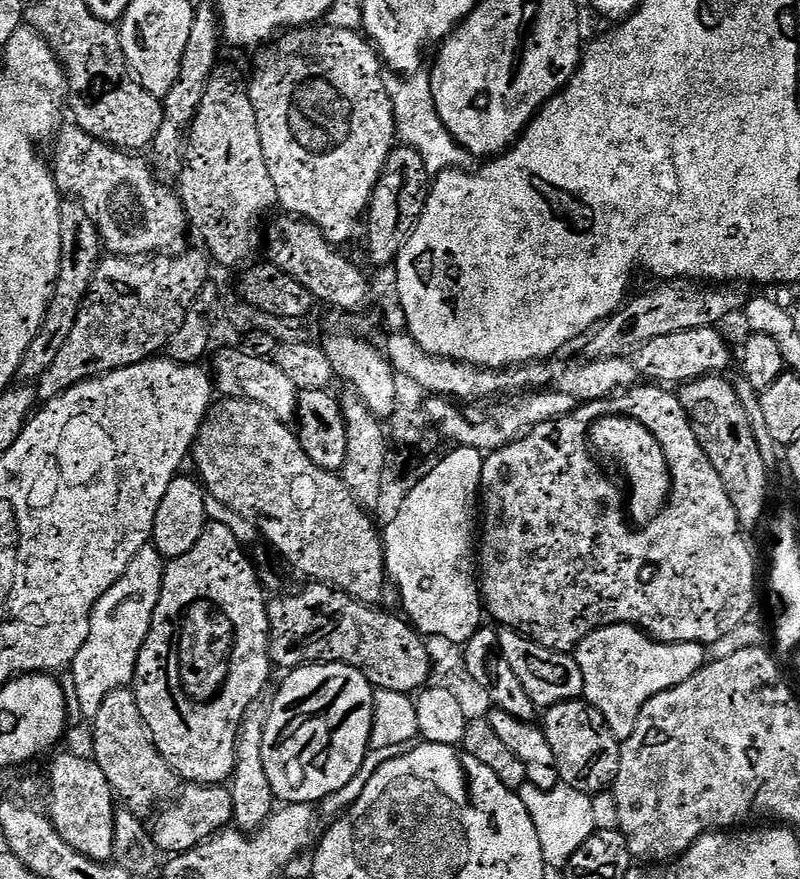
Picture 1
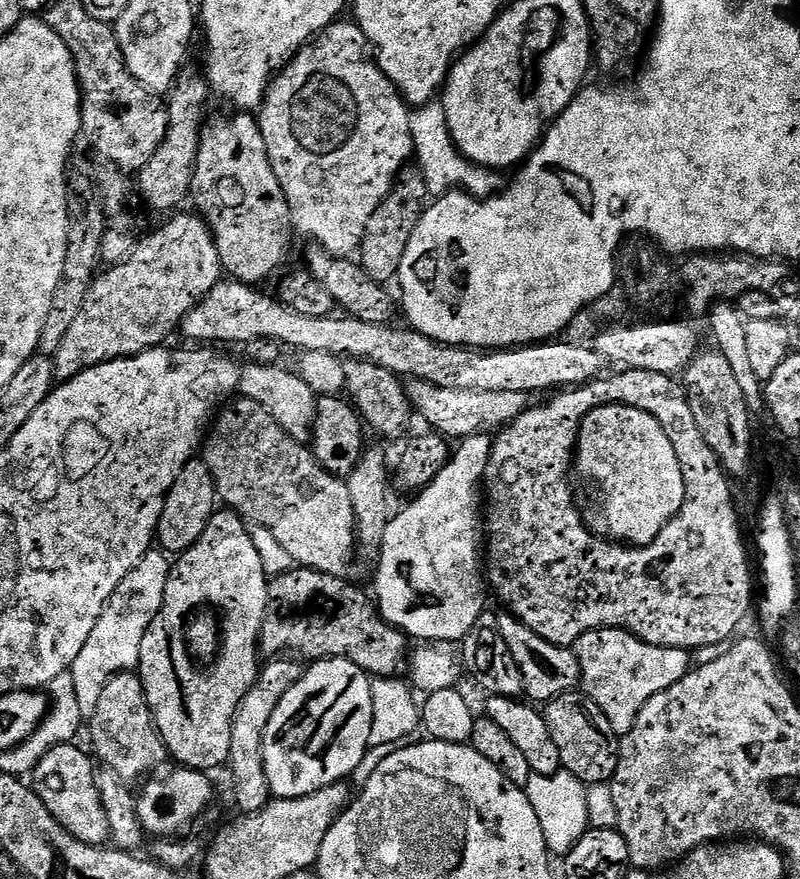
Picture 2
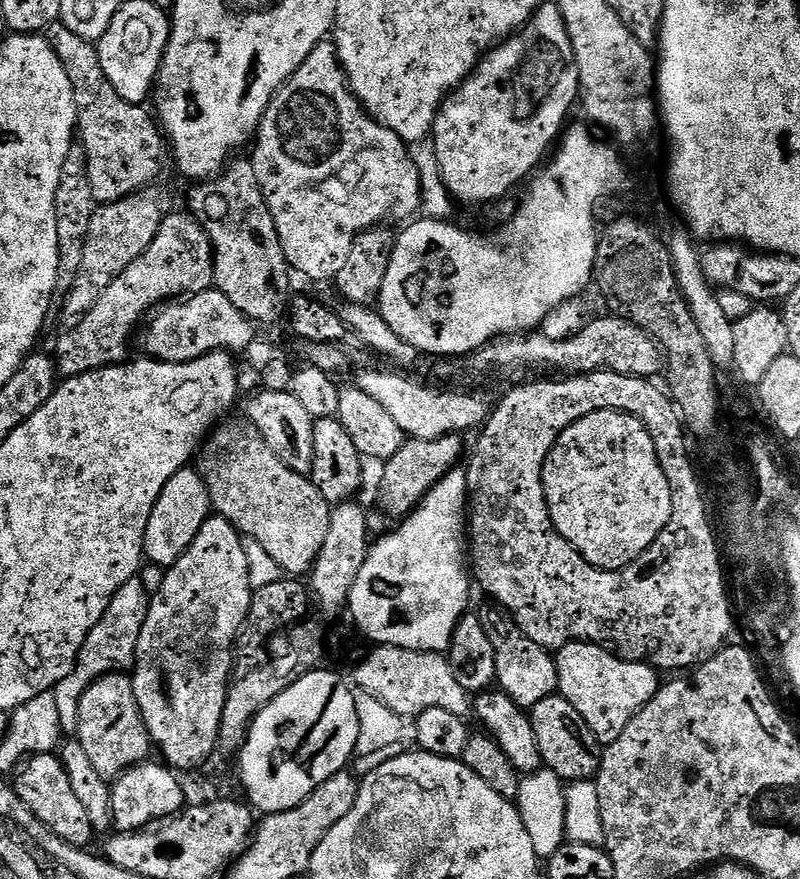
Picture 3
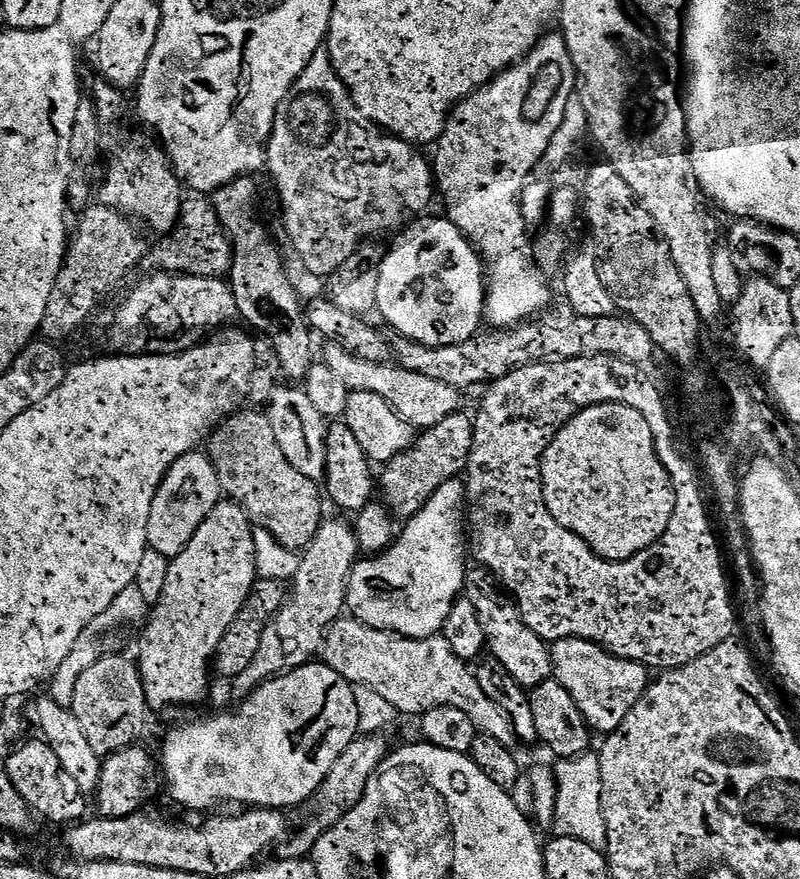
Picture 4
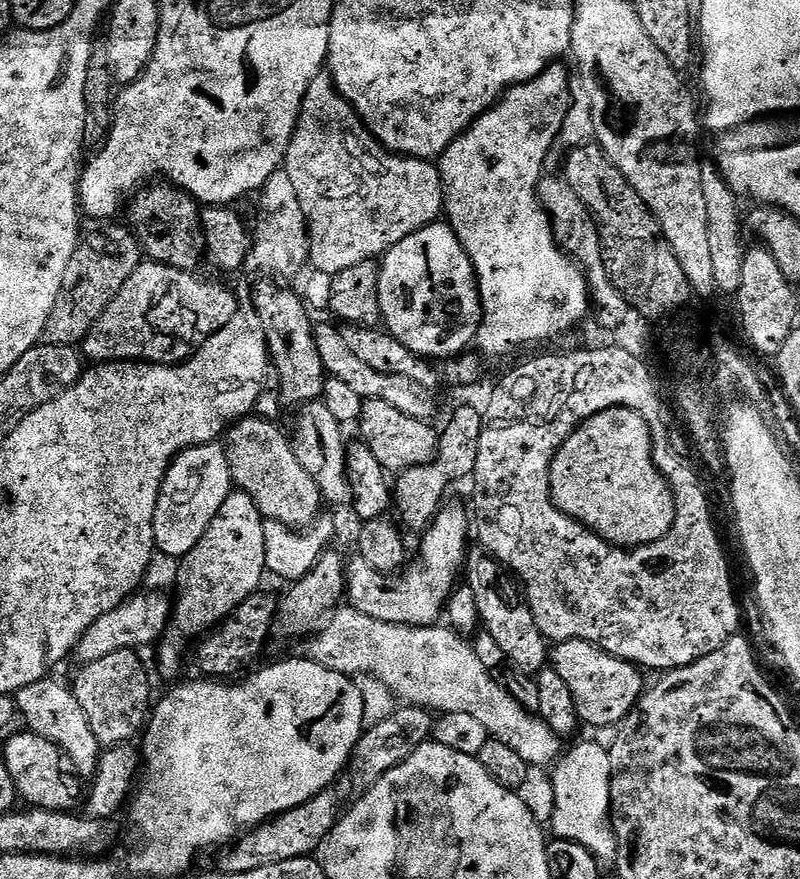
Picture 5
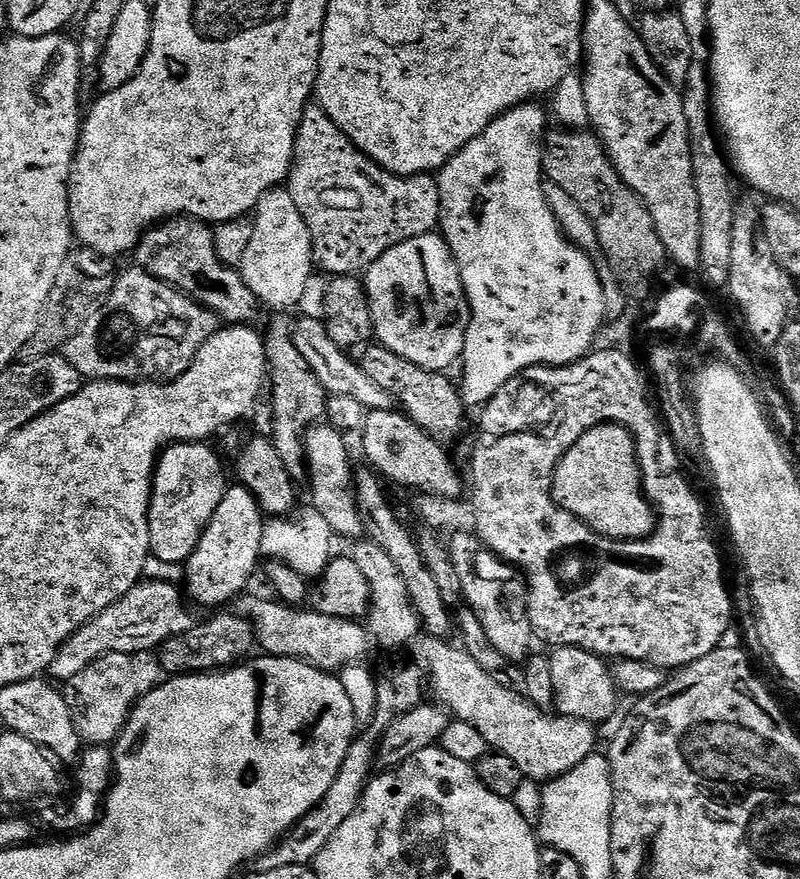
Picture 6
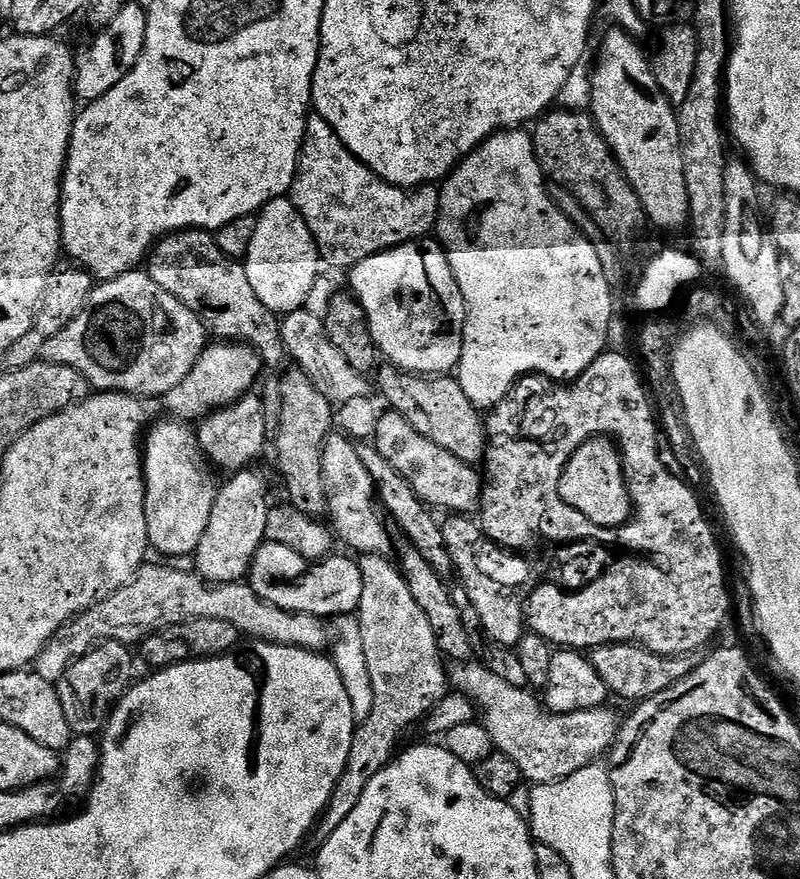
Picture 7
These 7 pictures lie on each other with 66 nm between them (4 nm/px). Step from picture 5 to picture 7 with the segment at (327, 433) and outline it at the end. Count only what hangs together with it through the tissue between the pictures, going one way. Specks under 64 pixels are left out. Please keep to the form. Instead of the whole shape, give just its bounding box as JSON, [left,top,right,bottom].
[322,434,394,557]

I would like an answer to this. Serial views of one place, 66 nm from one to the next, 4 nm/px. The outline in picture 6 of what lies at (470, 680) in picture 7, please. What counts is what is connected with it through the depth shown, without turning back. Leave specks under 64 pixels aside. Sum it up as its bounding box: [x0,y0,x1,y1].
[424,639,597,782]

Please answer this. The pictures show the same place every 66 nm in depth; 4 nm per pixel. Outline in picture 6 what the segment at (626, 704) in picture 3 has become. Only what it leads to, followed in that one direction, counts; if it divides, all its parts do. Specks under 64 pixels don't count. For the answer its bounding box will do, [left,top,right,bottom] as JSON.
[550,647,618,725]

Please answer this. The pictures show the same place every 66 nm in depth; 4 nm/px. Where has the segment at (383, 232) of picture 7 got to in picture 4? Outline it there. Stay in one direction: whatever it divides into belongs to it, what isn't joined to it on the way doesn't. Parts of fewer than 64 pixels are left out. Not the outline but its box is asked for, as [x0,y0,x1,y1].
[266,50,436,278]

